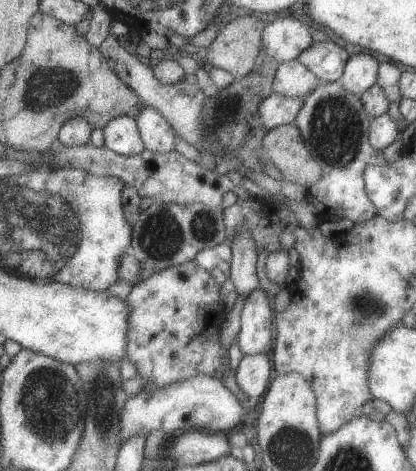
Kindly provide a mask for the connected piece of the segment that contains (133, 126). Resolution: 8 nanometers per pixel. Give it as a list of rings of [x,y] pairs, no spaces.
[[[134,116],[117,117],[105,127],[104,134],[106,135],[106,145],[118,153],[137,156],[148,150],[139,120]]]

